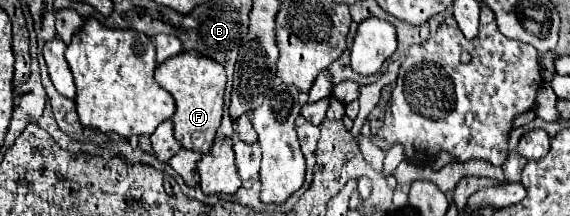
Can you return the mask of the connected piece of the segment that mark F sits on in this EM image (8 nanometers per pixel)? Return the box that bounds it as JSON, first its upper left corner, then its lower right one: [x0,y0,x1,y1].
[155,52,225,154]

